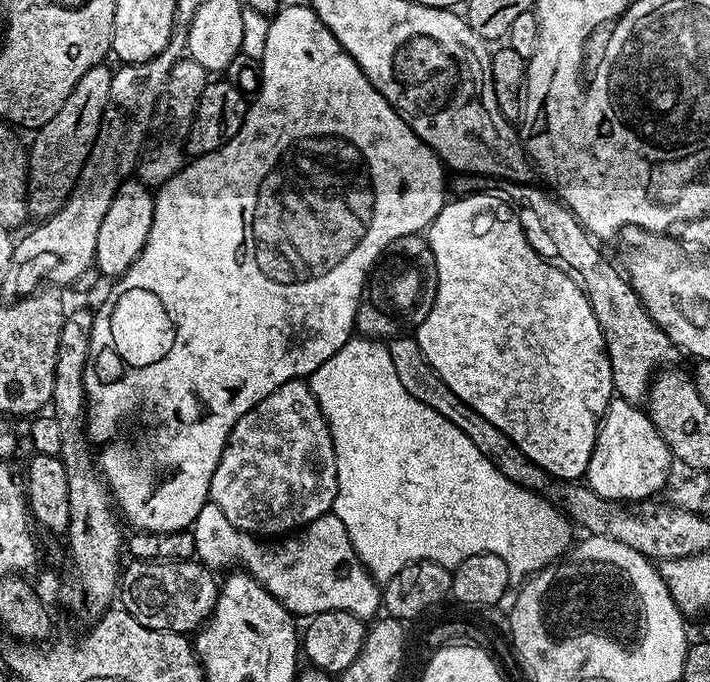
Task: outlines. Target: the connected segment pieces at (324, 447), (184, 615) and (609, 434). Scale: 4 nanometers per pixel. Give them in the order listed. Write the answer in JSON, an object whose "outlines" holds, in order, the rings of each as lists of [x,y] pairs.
{"outlines":[[[[303,379],[291,380],[278,386],[278,390],[274,390],[269,396],[262,398],[262,402],[258,402],[249,412],[242,414],[242,418],[238,418],[238,422],[230,430],[228,441],[222,450],[222,458],[214,470],[214,478],[210,478],[210,490],[208,491],[209,501],[216,504],[218,510],[222,510],[222,514],[226,514],[226,518],[230,518],[230,522],[234,526],[238,526],[240,532],[250,532],[260,538],[276,538],[281,534],[292,534],[309,524],[314,518],[329,515],[335,497],[336,455],[334,454],[334,442],[328,429],[328,420],[322,414],[320,404],[314,398],[311,387]]],[[[195,559],[132,560],[129,565],[118,581],[118,604],[142,626],[159,632],[192,634],[211,617],[218,580],[205,565]]],[[[614,398],[604,411],[600,429],[594,442],[594,454],[590,454],[590,466],[586,473],[586,485],[604,499],[619,502],[653,499],[655,492],[664,488],[672,472],[674,457],[666,446],[662,434],[654,426],[647,411],[631,400]]]]}

